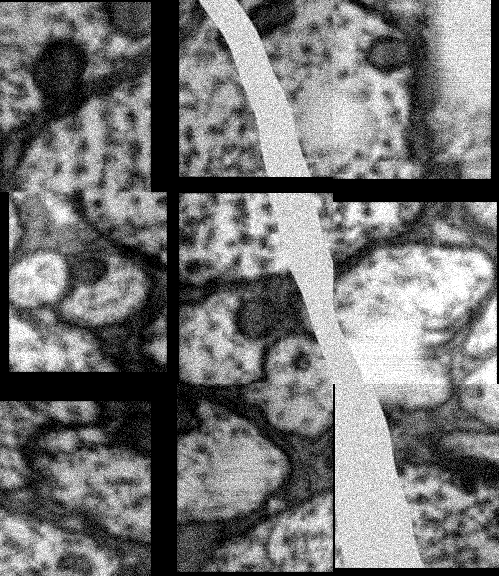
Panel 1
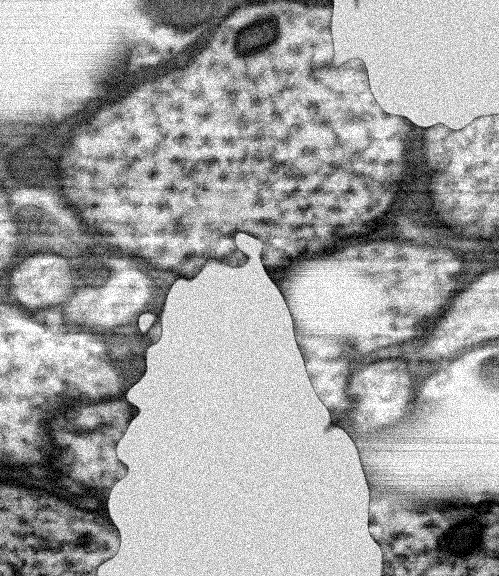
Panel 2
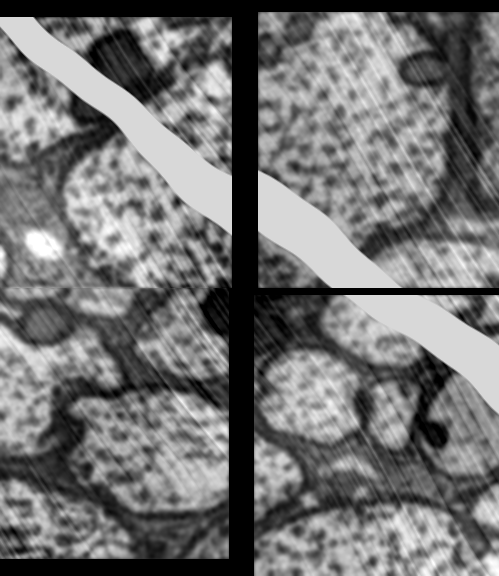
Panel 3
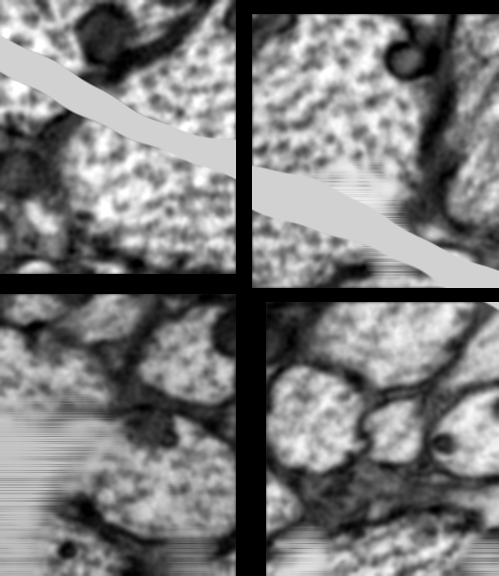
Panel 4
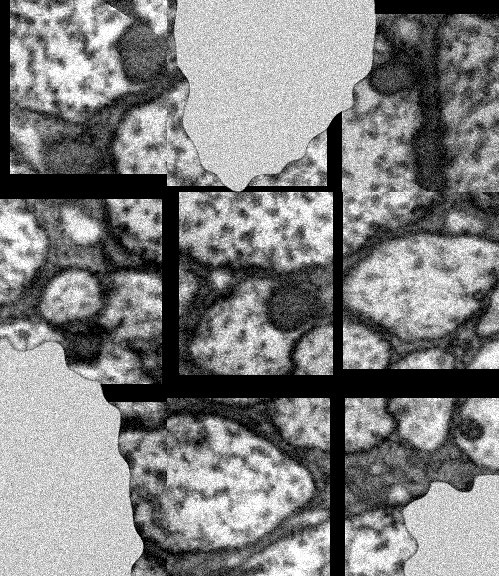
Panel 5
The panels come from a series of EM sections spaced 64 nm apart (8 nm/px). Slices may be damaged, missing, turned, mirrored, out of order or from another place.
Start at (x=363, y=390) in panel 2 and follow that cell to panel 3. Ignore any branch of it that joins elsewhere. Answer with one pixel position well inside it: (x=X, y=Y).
(x=389, y=410)

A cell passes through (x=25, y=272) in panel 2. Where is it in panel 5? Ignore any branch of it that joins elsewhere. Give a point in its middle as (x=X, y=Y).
(x=73, y=296)

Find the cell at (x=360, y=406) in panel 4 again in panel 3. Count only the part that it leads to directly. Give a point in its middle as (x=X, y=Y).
(x=315, y=395)

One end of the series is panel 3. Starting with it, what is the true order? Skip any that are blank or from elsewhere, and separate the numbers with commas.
3, 5, 4, 1, 2

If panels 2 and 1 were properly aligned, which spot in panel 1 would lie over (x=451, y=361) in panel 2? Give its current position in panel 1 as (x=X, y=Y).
(x=483, y=362)

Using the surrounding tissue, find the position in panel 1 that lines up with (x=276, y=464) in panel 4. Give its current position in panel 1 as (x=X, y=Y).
(x=274, y=427)

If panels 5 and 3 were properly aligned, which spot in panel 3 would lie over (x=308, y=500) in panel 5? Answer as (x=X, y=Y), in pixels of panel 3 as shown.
(x=295, y=488)

